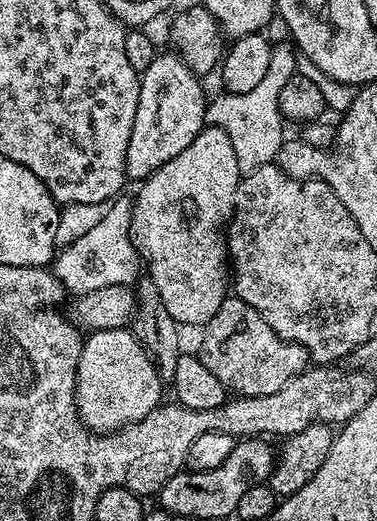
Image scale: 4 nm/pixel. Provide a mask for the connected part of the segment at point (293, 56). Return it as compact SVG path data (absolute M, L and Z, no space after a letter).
M290 40L272 44L270 64L262 82L254 90L245 93L222 92L219 97L214 100L212 98L206 106L206 124L227 131L235 150L235 159L238 160L243 175L258 169L261 165L272 164L281 150L285 140L285 120L281 115L278 99L283 85L296 76L298 56L296 46Z

